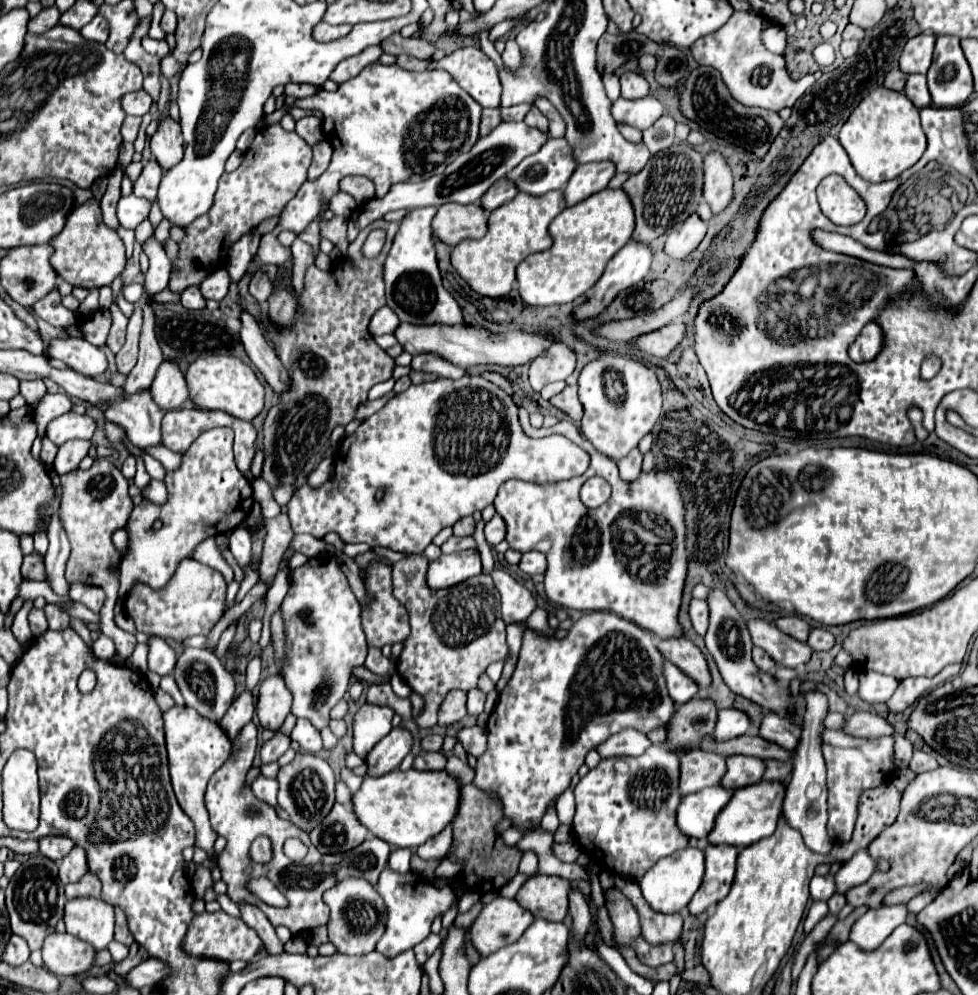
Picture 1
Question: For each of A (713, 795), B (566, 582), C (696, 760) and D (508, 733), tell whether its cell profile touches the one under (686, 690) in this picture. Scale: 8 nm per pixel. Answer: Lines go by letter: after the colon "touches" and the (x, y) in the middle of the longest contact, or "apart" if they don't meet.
A: apart
B: apart
C: apart
D: touches (666, 685)

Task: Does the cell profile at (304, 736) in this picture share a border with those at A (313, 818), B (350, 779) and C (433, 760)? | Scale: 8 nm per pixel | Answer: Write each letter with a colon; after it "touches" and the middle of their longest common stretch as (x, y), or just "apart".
A: touches (310, 752)
B: apart
C: apart

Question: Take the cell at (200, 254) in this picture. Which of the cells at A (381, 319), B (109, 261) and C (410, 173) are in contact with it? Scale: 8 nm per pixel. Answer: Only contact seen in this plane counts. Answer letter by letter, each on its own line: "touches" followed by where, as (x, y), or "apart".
A: apart
B: apart
C: touches (293, 198)

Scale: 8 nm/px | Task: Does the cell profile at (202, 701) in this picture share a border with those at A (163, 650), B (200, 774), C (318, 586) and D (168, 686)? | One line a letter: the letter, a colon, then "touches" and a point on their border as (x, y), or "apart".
A: touches (174, 664)
B: touches (201, 714)
C: apart
D: touches (178, 689)

